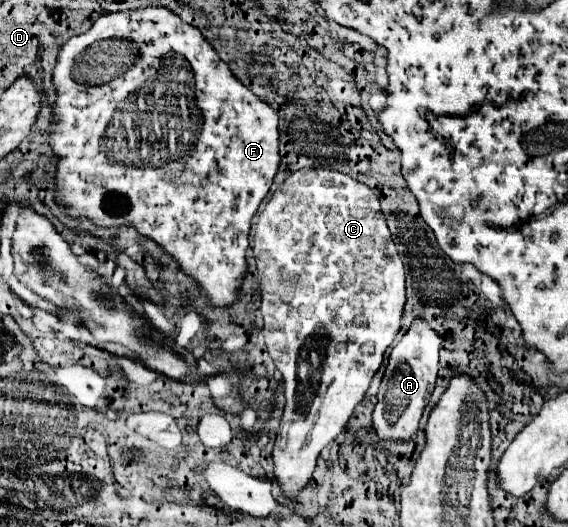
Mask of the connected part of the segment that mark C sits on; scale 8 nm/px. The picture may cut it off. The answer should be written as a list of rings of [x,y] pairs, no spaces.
[[[301,168],[297,172],[293,172],[269,198],[269,202],[265,204],[259,222],[257,222],[257,230],[255,230],[255,238],[253,238],[253,256],[257,262],[257,276],[259,276],[259,286],[261,286],[261,314],[265,318],[265,344],[267,350],[275,362],[275,368],[281,372],[283,382],[285,382],[285,410],[283,410],[283,418],[281,418],[281,430],[277,434],[275,440],[275,448],[273,448],[273,460],[275,460],[275,478],[279,480],[279,484],[285,488],[285,494],[289,498],[295,498],[297,492],[307,486],[313,478],[313,468],[317,464],[317,458],[321,454],[321,450],[333,440],[337,438],[347,420],[353,414],[353,408],[361,402],[361,398],[365,396],[373,374],[379,370],[385,350],[389,348],[389,344],[393,342],[395,334],[401,328],[401,312],[405,306],[405,266],[399,258],[397,246],[393,244],[389,226],[387,226],[387,218],[381,210],[381,200],[379,196],[367,186],[361,184],[357,180],[353,180],[347,174],[335,172],[335,170],[321,170],[321,168]]]

